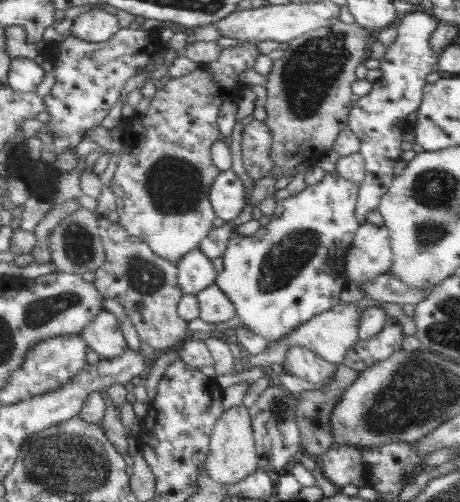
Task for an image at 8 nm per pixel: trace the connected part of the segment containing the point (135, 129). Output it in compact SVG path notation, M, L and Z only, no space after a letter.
M242 42L238 46L232 46L232 48L224 48L222 52L219 52L218 60L212 62L199 64L190 74L182 76L180 78L171 77L170 81L163 87L157 87L155 95L151 100L151 106L147 110L144 116L135 113L131 117L124 119L126 121L125 126L122 128L124 135L124 147L125 149L120 153L118 167L115 170L113 178L111 179L109 187L116 193L117 196L117 212L119 214L119 223L132 235L140 237L146 241L153 252L156 252L164 260L168 260L172 263L178 263L190 252L194 251L198 247L198 243L202 238L208 234L208 231L212 227L213 220L216 218L216 214L213 212L212 204L209 200L209 188L213 184L213 180L217 178L219 170L212 164L210 158L210 145L218 138L218 128L216 128L216 117L218 117L218 111L224 100L235 101L240 97L244 87L238 81L238 76L244 72L247 68L253 68L254 59L256 59L256 50L254 50L254 44L250 42Z

